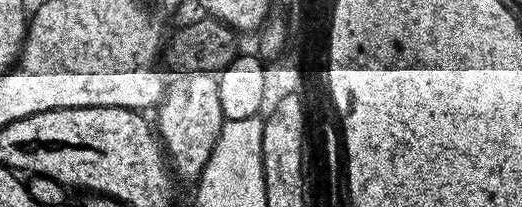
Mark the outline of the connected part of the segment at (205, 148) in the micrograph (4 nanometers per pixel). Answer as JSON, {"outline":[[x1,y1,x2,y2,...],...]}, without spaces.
{"outline":[[185,72,167,85,164,99,155,113,154,127,175,175,184,180,199,181,202,170,216,149,218,134,225,118,218,99,218,79,210,72]]}

